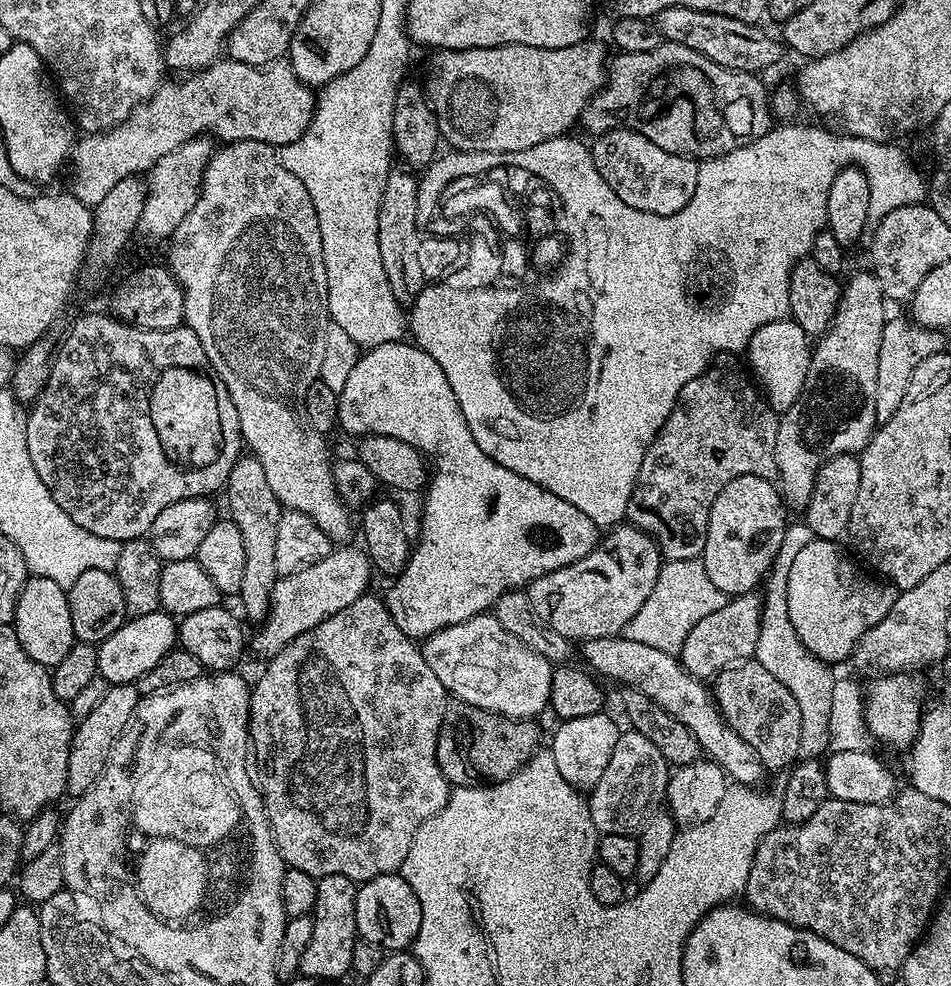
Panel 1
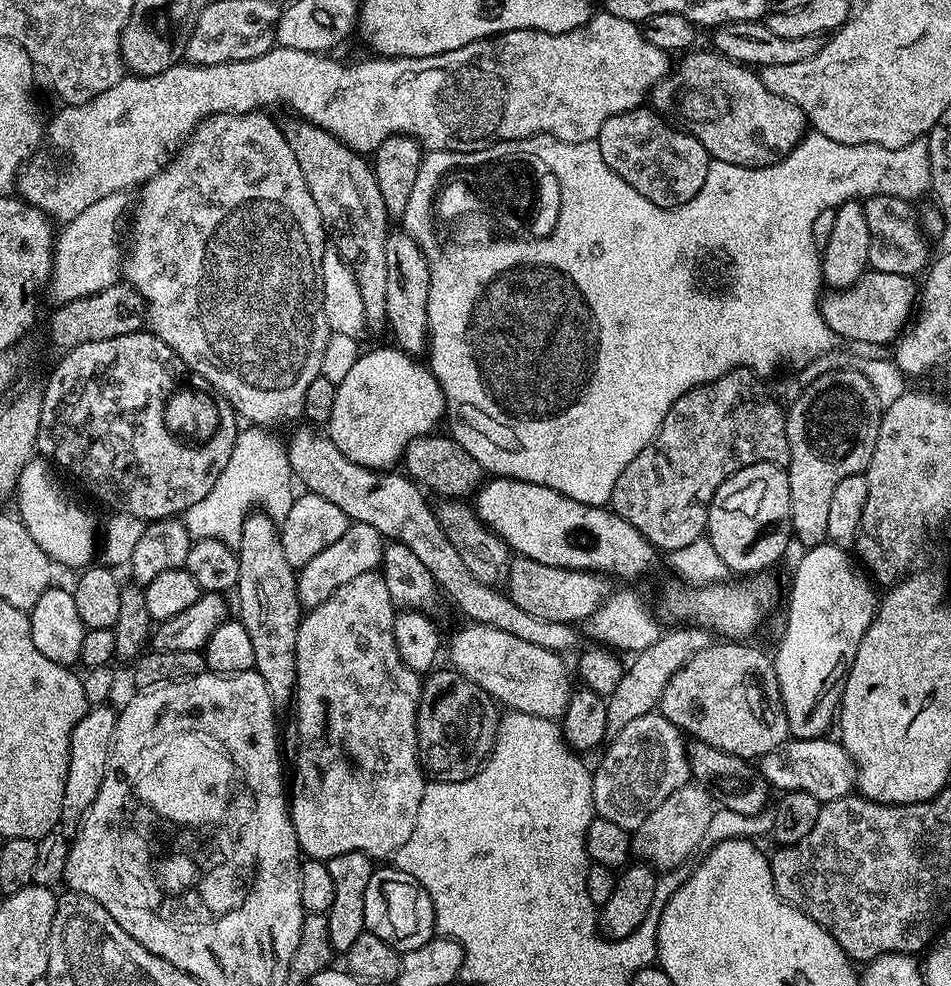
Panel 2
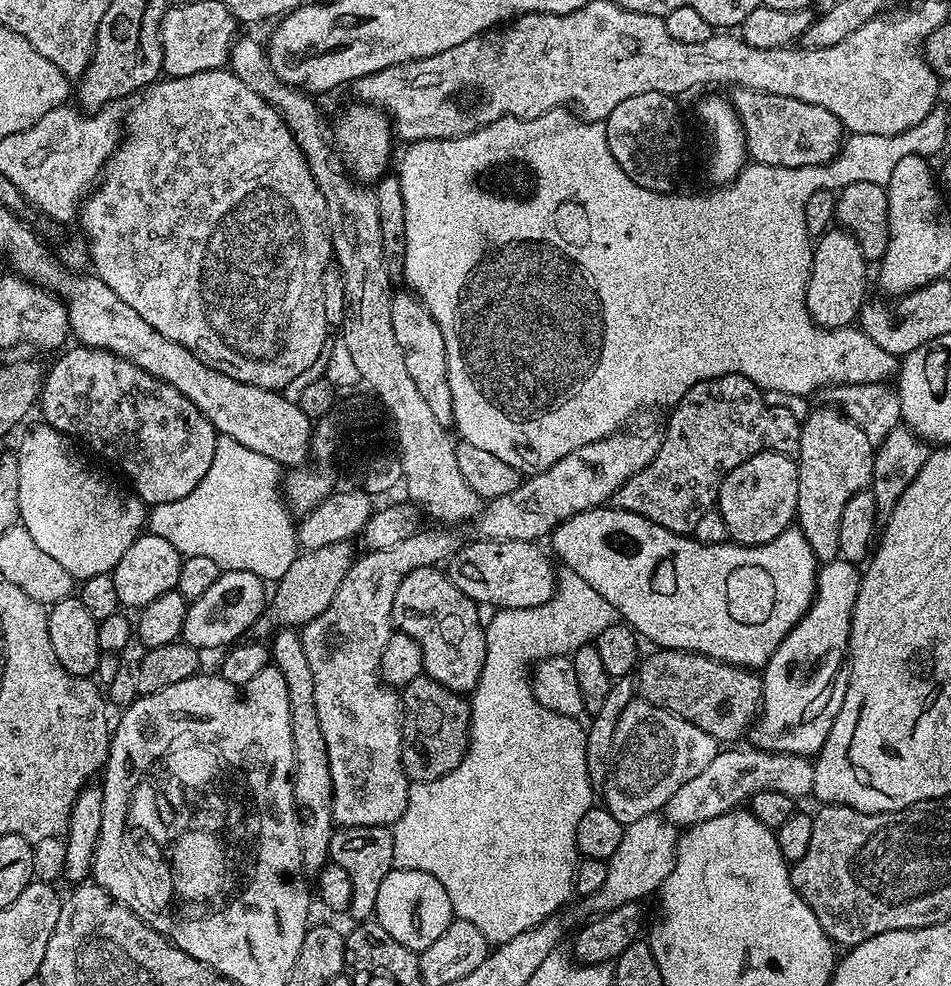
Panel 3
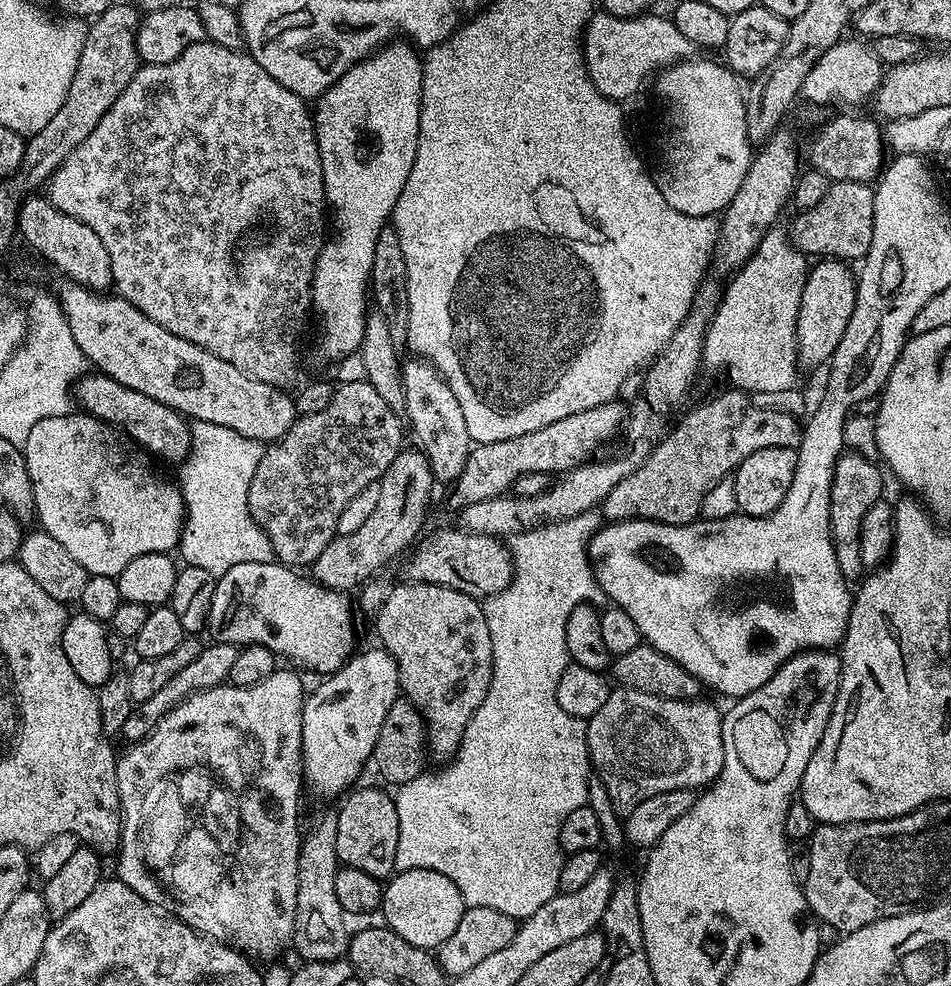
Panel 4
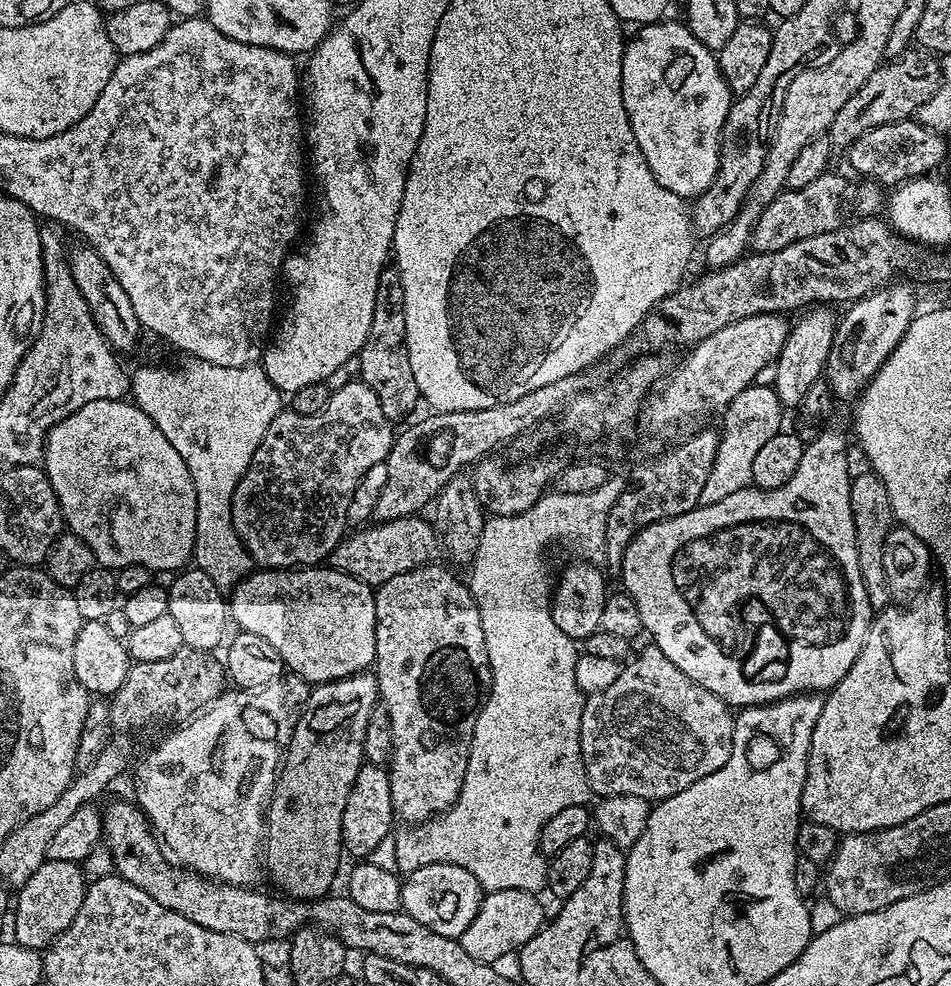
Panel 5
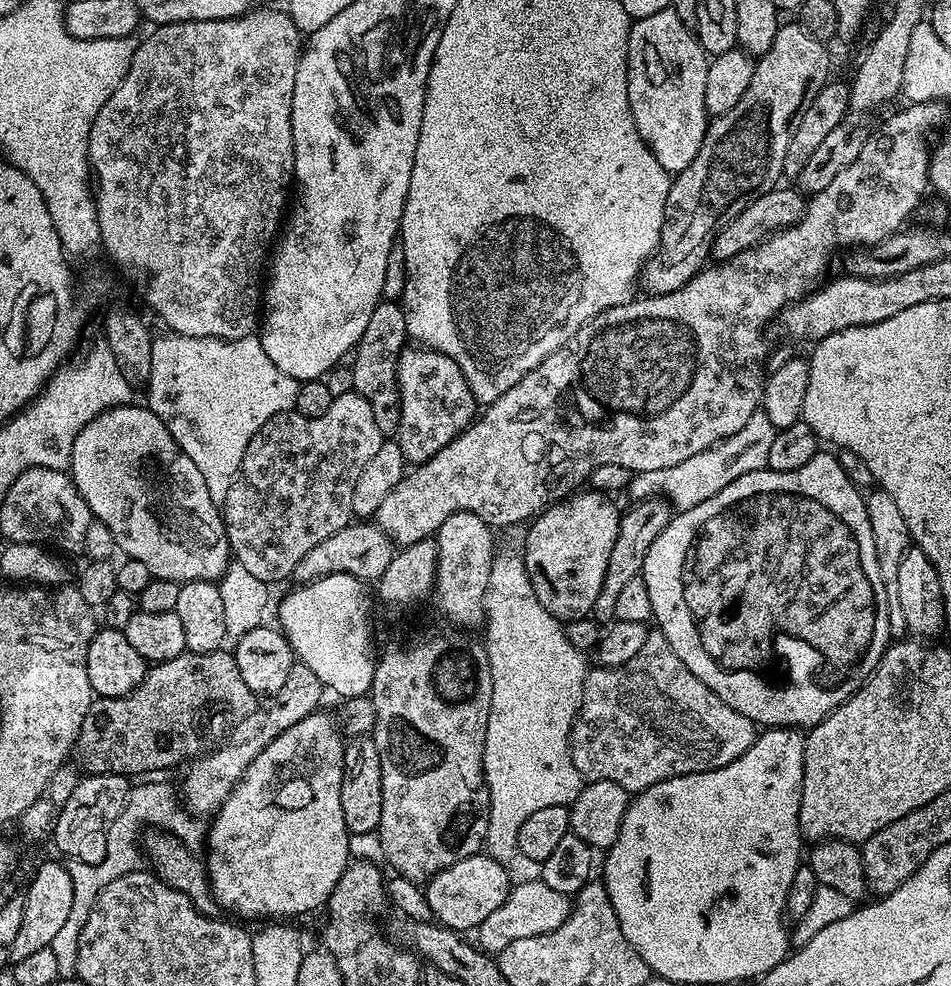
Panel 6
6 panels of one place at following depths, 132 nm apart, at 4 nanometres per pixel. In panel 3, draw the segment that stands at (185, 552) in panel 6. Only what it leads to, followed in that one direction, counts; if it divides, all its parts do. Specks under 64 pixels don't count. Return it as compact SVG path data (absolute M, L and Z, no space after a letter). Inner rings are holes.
M46 423L37 424L36 432L28 432L21 438L16 452L20 523L30 530L30 538L34 538L42 552L50 554L50 558L77 581L94 578L103 572L111 573L112 568L118 566L118 558L130 550L133 539L145 531L149 509L135 492L123 492L114 481L107 480L98 469L92 468L71 436L63 436Z

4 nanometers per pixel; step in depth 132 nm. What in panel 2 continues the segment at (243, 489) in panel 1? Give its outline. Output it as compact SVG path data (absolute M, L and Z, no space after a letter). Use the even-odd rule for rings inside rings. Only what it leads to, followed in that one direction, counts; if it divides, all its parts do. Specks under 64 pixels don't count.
M259 510L249 512L246 522L242 522L242 538L236 554L238 558L238 582L234 589L236 604L240 607L238 619L246 626L246 634L250 634L250 643L254 645L254 671L266 682L266 690L270 690L273 704L283 706L291 701L296 686L296 635L302 619L302 605L296 594L297 569L286 562L286 554L282 554L280 529L277 521Z

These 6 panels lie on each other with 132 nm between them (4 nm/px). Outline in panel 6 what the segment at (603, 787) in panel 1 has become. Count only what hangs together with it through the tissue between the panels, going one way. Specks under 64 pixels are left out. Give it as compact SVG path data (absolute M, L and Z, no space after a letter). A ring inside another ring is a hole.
M659 630L649 631L646 642L642 645L642 650L638 650L638 654L634 654L634 658L630 658L630 662L626 662L617 668L596 666L596 669L589 676L587 673L582 681L584 683L582 702L576 720L572 723L572 735L568 738L568 745L578 774L588 782L594 780L618 782L618 786L622 786L630 794L635 794L662 782L666 778L685 776L695 772L709 772L715 768L726 766L742 754L746 754L746 750L750 750L750 746L756 741L758 735L757 725L753 724L750 718L738 714L738 710L734 710L726 702L722 702L722 698L718 698L718 694L714 690L710 690L710 686L703 684L690 670L686 670L682 658L678 658L676 649L670 646L670 642L666 642L666 638Z

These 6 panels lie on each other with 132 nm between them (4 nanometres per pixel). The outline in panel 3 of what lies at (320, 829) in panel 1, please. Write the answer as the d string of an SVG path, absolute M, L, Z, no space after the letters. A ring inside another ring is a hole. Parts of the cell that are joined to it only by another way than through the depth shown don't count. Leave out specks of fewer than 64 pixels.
M427 526L421 527L410 538L402 538L402 542L397 542L394 546L385 548L374 548L357 555L349 572L342 578L342 584L338 588L330 606L309 624L305 624L300 632L300 641L306 650L306 659L310 661L310 671L314 673L314 707L318 710L318 726L322 730L322 738L326 740L326 754L330 766L330 778L332 779L332 819L337 825L353 828L354 826L392 826L406 810L408 801L408 790L410 781L404 772L404 767L400 761L402 754L402 734L400 733L400 721L402 719L402 709L397 689L387 685L380 679L380 659L382 650L386 650L386 642L392 637L394 625L392 622L392 607L394 606L394 594L398 594L398 586L402 586L402 578L419 568L430 568L447 561L457 548L461 547L462 540L455 536L453 529L448 526Z

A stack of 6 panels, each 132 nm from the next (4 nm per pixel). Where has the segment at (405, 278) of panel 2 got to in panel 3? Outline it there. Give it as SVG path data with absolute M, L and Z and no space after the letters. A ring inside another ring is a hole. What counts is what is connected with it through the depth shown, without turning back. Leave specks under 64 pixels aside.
M397 291L392 297L390 319L394 321L394 334L398 337L398 346L402 346L402 358L406 358L406 370L410 370L410 378L414 378L418 394L425 399L433 411L434 418L446 428L452 424L453 418L453 394L450 393L446 338L442 338L438 322L434 322L430 310L420 301L420 297L411 291L403 291Z

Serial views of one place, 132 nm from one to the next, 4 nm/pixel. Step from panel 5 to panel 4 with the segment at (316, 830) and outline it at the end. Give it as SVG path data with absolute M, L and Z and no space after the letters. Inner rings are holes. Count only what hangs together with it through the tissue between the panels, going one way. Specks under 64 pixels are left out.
M383 646L375 647L349 656L337 672L325 675L321 679L324 681L304 697L300 739L302 776L307 787L309 784L320 796L339 797L357 783L364 763L367 765L372 759L382 721L390 706L401 699L398 662Z

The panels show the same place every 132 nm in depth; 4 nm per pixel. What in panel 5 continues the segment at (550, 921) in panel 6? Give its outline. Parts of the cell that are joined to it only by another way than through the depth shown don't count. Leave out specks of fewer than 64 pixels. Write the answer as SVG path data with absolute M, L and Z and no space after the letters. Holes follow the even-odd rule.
M526 890L488 892L481 899L478 914L474 914L474 922L470 922L470 926L466 926L464 933L458 937L462 950L466 950L470 958L490 965L500 962L496 960L510 955L511 952L512 955L519 953L520 947L537 936L546 923L540 898L537 893Z

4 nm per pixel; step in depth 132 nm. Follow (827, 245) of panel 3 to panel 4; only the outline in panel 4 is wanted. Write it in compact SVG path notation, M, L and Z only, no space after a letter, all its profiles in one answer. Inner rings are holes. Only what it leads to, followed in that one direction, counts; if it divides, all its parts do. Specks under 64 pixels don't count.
M820 258L809 267L806 286L802 290L802 302L798 306L796 323L796 358L801 369L823 369L832 359L842 334L850 323L850 314L854 314L856 301L856 281L847 263L835 258Z

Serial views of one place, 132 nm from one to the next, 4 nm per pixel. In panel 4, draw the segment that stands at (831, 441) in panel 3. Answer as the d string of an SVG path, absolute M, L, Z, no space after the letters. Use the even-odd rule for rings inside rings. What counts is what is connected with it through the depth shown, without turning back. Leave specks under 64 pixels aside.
M851 450L840 455L834 466L834 478L830 486L830 530L838 566L844 579L849 582L859 581L866 572L860 545L862 518L866 518L866 510L870 510L870 506L874 506L874 502L885 495L884 480L876 467L873 461L862 458L862 454Z

